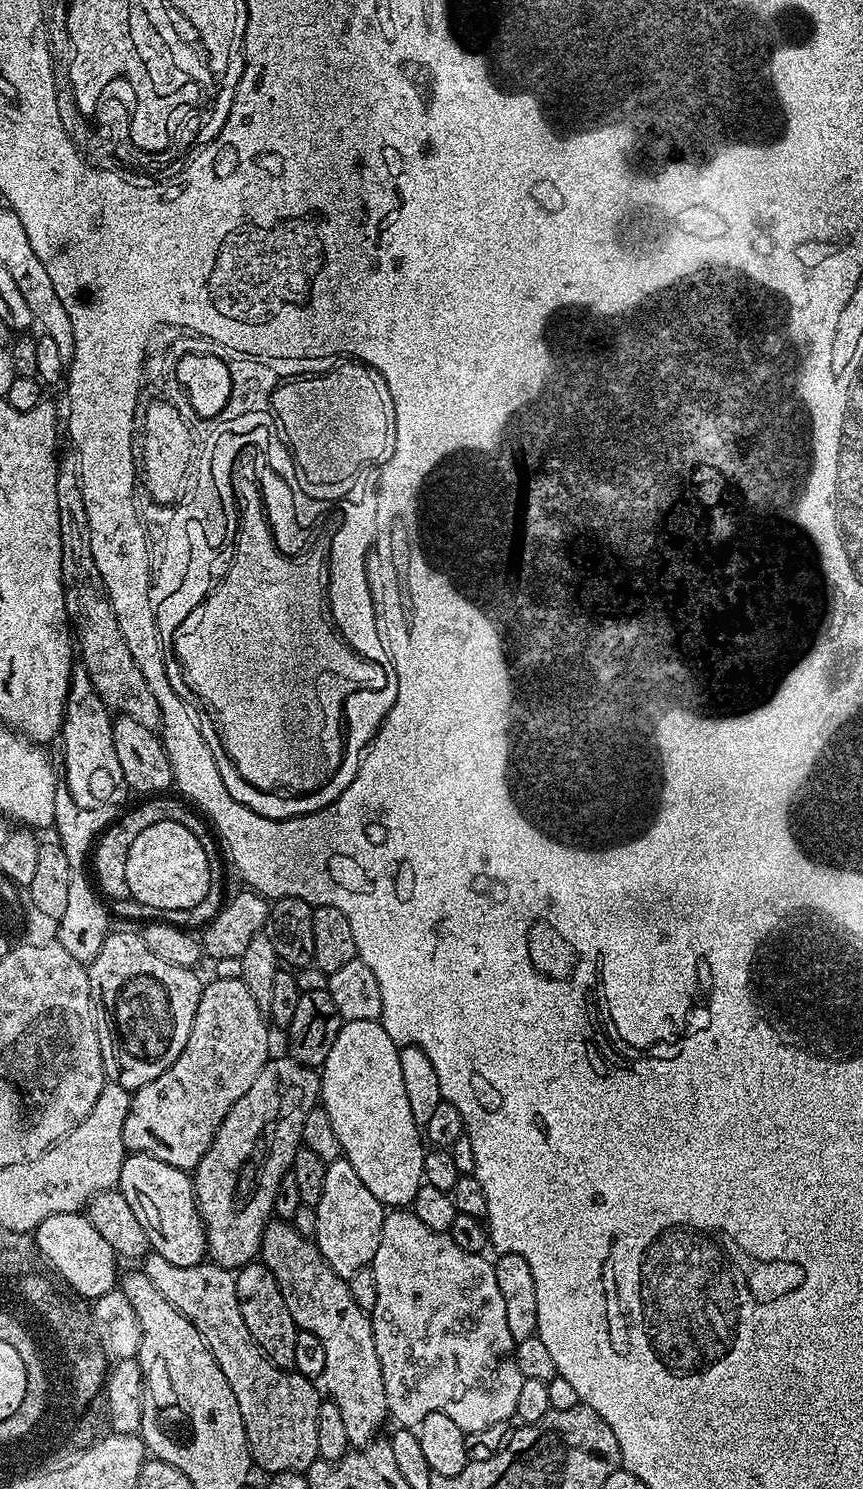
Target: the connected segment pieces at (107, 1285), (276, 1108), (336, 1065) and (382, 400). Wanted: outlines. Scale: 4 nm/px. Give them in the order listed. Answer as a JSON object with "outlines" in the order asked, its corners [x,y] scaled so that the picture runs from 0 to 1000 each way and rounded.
{"outlines":[[[[93,814],[59,815],[39,827],[42,831],[42,838],[48,844],[53,846],[59,850],[59,854],[74,862],[79,863],[85,868],[96,871],[102,874],[109,874],[118,869],[131,867],[130,851],[137,849],[137,844],[132,839],[127,839],[127,836],[121,833],[118,829],[109,826],[109,823],[103,821],[101,816]]],[[[294,724],[294,729],[290,729],[290,732],[285,732],[285,735],[280,735],[280,737],[276,737],[276,740],[271,740],[271,743],[267,745],[267,748],[262,748],[262,751],[257,754],[257,756],[251,759],[250,763],[243,767],[243,770],[239,772],[239,775],[234,775],[234,778],[229,780],[229,783],[225,786],[225,797],[227,799],[227,809],[232,813],[232,817],[236,821],[236,830],[240,833],[248,833],[250,829],[262,829],[264,825],[269,822],[273,822],[273,817],[269,814],[269,809],[267,809],[267,802],[269,802],[269,795],[271,795],[271,787],[276,784],[276,782],[280,780],[283,776],[278,776],[280,774],[287,775],[299,759],[304,758],[306,754],[311,754],[308,762],[336,762],[336,745],[331,741],[336,740],[327,740],[329,737],[324,737],[329,731],[320,731],[320,729],[311,729],[311,727],[301,727],[300,724]]],[[[404,685],[395,687],[392,692],[392,697],[387,697],[387,703],[382,704],[382,708],[378,708],[378,713],[370,718],[368,722],[371,723],[370,741],[378,745],[378,748],[382,748],[382,754],[387,756],[387,762],[392,762],[392,767],[396,767],[397,778],[403,779],[406,783],[410,783],[410,786],[414,787],[415,791],[419,791],[419,794],[424,797],[424,799],[429,799],[429,802],[433,802],[433,805],[438,805],[440,809],[454,813],[463,813],[469,810],[476,809],[479,805],[484,802],[487,796],[491,794],[494,768],[489,765],[488,756],[480,754],[480,747],[475,745],[475,739],[470,737],[470,729],[466,727],[463,704],[454,699],[452,694],[447,694],[447,692],[440,688],[439,685],[430,685],[429,686]]],[[[395,244],[399,244],[395,247],[377,253],[362,253],[358,255],[338,254],[326,257],[313,269],[314,276],[320,276],[319,281],[334,287],[335,299],[342,301],[351,317],[364,324],[389,324],[431,312],[448,312],[459,304],[459,273],[447,254],[443,254],[437,247],[428,247],[425,244]]]]}

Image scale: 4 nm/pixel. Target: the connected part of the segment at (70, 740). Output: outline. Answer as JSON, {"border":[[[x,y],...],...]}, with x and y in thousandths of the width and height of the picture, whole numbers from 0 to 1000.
{"border":[[[86,461],[79,461],[79,473],[74,475],[74,488],[70,490],[68,499],[74,499],[74,518],[72,516],[72,523],[75,525],[83,525],[81,528],[88,528],[83,531],[95,531],[100,535],[114,535],[121,533],[121,525],[127,522],[130,512],[137,509],[132,504],[132,493],[130,492],[131,482],[127,477],[118,471],[118,469],[110,463],[100,461],[97,463],[90,463]]]}

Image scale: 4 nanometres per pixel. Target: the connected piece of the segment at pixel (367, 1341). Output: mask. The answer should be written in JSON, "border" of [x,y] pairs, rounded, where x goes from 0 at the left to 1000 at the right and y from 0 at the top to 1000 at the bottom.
{"border":[[[323,818],[316,819],[306,823],[306,830],[301,832],[300,846],[311,851],[313,856],[322,861],[322,866],[327,866],[327,872],[331,874],[331,880],[336,880],[336,885],[341,885],[344,893],[350,895],[365,896],[373,899],[373,905],[378,906],[378,920],[373,925],[373,932],[379,940],[386,940],[396,949],[401,957],[401,966],[409,973],[423,972],[424,970],[437,966],[440,958],[445,954],[451,953],[450,942],[447,942],[447,931],[443,928],[443,917],[438,915],[438,907],[433,907],[433,893],[431,884],[421,881],[410,874],[403,866],[402,860],[389,857],[387,853],[373,845],[365,835],[353,831],[337,821]]]}

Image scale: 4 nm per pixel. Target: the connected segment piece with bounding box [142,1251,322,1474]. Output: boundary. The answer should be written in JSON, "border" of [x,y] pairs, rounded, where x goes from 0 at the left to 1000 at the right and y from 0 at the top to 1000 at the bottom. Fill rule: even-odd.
{"border":[[[173,840],[165,847],[165,854],[169,858],[218,887],[234,896],[241,908],[248,909],[248,915],[253,915],[253,920],[262,923],[262,928],[271,934],[271,939],[276,942],[276,947],[280,950],[280,958],[285,958],[287,972],[292,974],[295,985],[307,986],[307,989],[350,989],[356,989],[359,984],[371,977],[368,974],[368,944],[373,938],[367,930],[342,920],[321,919],[308,911],[306,907],[297,903],[290,893],[285,893],[285,888],[280,888],[280,880],[276,877],[273,868],[273,858],[265,852],[255,849],[238,848],[225,850],[202,850],[188,845],[188,842]]]}

